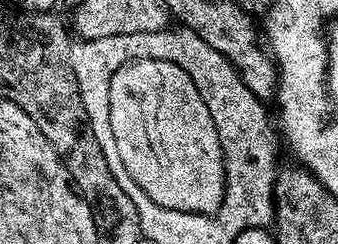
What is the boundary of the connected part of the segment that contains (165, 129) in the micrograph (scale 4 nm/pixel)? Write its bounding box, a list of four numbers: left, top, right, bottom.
[107,58,225,215]

